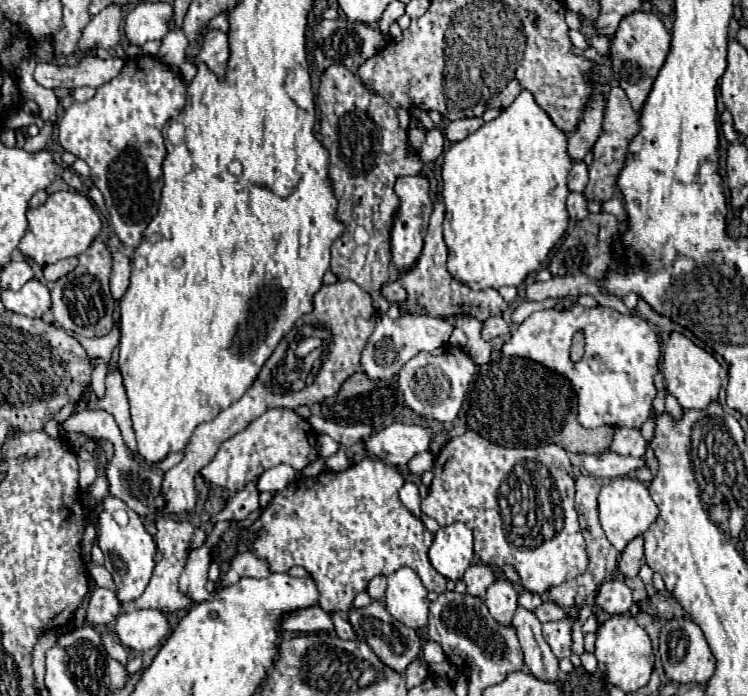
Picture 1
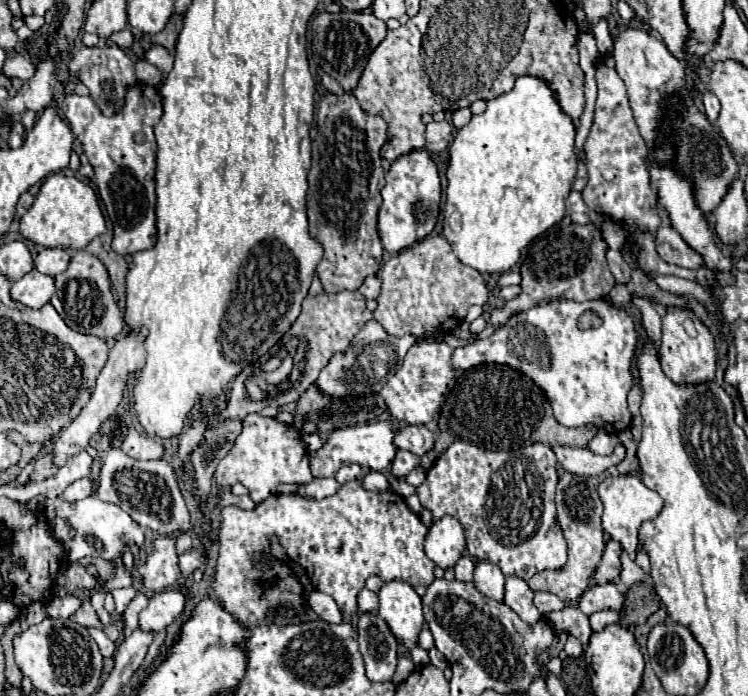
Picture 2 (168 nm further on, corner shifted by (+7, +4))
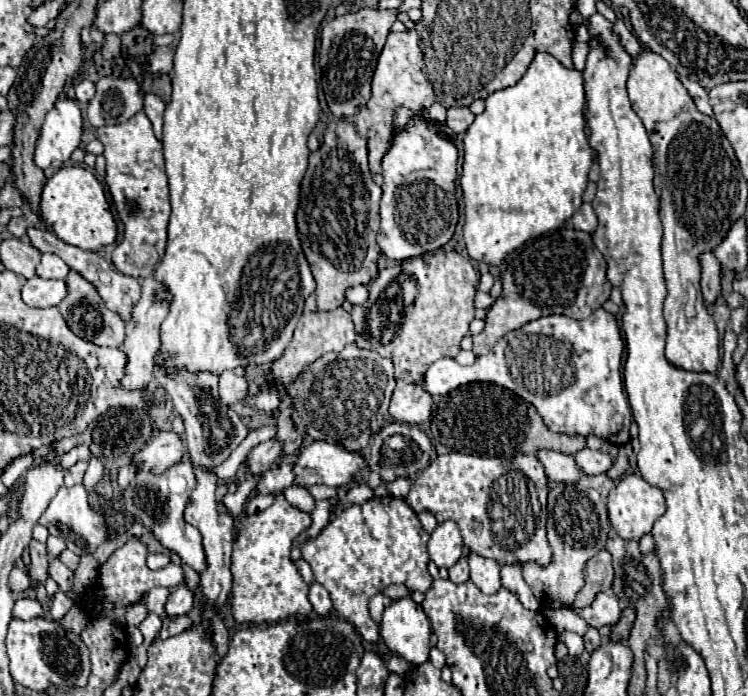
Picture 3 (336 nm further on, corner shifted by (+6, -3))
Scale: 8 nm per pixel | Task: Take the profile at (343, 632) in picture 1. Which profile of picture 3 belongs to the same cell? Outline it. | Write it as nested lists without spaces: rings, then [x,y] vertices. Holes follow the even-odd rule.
[[[313,583],[309,587],[309,601],[313,605],[313,611],[319,615],[319,617],[325,617],[329,611],[331,611],[331,599],[329,599],[329,593],[323,585],[319,583]]]

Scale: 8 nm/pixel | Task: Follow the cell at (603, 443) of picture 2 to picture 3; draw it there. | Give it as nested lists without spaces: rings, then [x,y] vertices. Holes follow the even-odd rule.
[[[589,447],[581,449],[575,455],[577,465],[587,473],[587,475],[599,475],[599,473],[607,473],[607,469],[613,465],[613,459],[603,453],[603,451],[593,451]]]

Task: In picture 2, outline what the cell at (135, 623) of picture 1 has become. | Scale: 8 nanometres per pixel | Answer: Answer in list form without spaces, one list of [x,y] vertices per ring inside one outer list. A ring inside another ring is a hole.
[[[182,586],[166,588],[160,594],[154,594],[150,598],[148,608],[140,612],[140,628],[144,632],[166,630],[166,626],[170,626],[182,614],[184,602],[186,602],[186,596]]]

